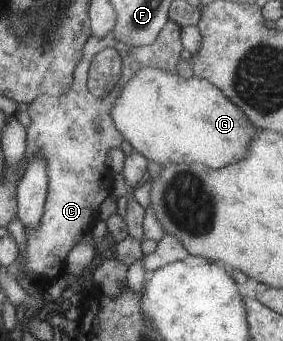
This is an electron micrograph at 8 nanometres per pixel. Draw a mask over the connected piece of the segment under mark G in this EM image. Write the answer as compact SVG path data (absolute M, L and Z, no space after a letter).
M144 66L140 70L136 70L136 74L132 74L132 78L126 78L125 81L121 79L118 82L118 96L114 98L112 106L109 109L110 116L112 117L114 126L116 130L120 132L124 140L127 140L131 144L131 148L136 152L139 152L148 161L156 162L158 164L165 165L166 163L200 163L204 166L210 167L211 169L217 169L230 163L235 163L240 161L247 154L247 148L249 147L249 142L251 138L255 135L256 130L254 126L250 123L248 117L235 105L232 104L222 94L221 90L218 90L216 86L210 84L208 80L204 78L196 78L196 76L190 76L190 78L182 78L178 74L172 74L172 72L167 72L166 69L152 68L152 66Z

